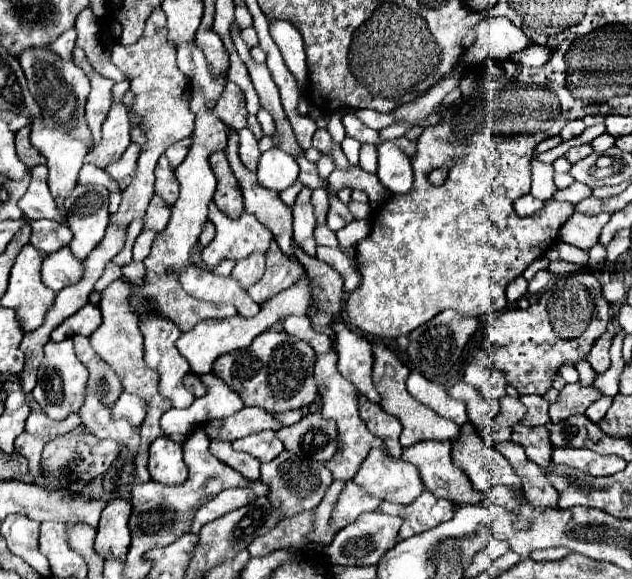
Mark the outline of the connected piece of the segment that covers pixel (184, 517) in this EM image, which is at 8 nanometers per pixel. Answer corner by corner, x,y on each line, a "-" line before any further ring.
203,427
197,429
183,443
183,458
185,464
189,467
189,477
187,477
185,483
171,485
171,487
155,483
155,481
133,485
133,491
131,491
133,513
131,513
131,519
129,519
131,537
133,537
133,541
145,541
149,537
149,547
143,547
141,553
151,551
153,547
171,545
171,541
177,541
183,533
187,533
191,529
191,521
195,517
195,509
199,509
199,505
207,503
209,497
215,497
223,489
253,483
253,481
247,481
239,471
227,467
215,455
211,455
209,453
209,443
211,443
211,437
207,437
207,431

